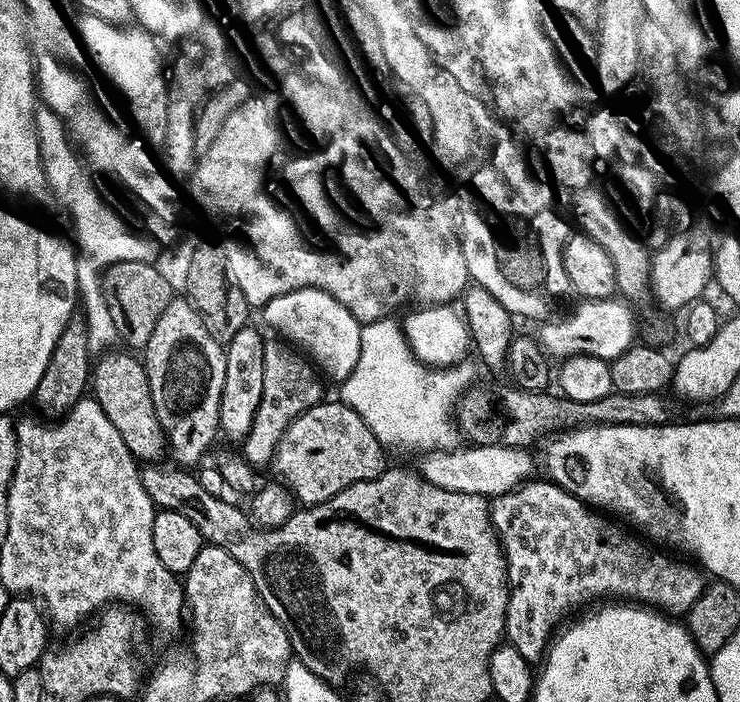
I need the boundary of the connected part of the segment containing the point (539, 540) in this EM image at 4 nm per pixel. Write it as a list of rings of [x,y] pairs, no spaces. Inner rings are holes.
[[[547,478],[527,481],[517,489],[493,497],[489,512],[496,534],[500,537],[507,566],[509,588],[504,636],[531,664],[537,663],[547,653],[554,629],[571,608],[580,608],[588,603],[591,605],[601,598],[619,598],[680,618],[691,610],[706,585],[705,573],[695,563],[687,559],[675,560],[664,553],[667,551],[645,542],[639,535],[636,537],[623,532],[615,524],[615,519],[601,514]]]

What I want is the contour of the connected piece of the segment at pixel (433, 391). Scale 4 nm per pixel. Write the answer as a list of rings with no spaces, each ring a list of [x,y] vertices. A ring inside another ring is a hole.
[[[395,319],[375,320],[360,330],[360,353],[354,370],[339,385],[339,399],[349,404],[370,426],[370,430],[385,446],[397,444],[400,448],[417,448],[417,453],[427,454],[437,450],[452,450],[458,444],[458,429],[450,419],[461,392],[473,383],[472,368],[468,362],[451,366],[421,364],[408,346],[399,323]]]

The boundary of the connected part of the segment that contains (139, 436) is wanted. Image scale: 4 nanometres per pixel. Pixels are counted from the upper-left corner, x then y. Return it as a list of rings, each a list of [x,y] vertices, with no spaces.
[[[123,351],[108,352],[97,364],[95,361],[91,365],[90,392],[137,461],[160,462],[166,456],[166,438],[157,422],[146,370],[137,357],[136,360],[132,357],[135,355],[131,351]]]

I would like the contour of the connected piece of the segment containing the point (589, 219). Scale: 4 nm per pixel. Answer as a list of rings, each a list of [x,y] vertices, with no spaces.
[[[580,186],[575,189],[576,197],[572,200],[572,212],[576,215],[576,224],[583,235],[594,238],[594,242],[598,242],[598,246],[602,246],[602,250],[606,250],[606,254],[610,254],[610,262],[614,262],[614,274],[616,275],[616,286],[619,293],[626,297],[629,301],[637,302],[644,295],[650,292],[650,252],[644,249],[644,244],[631,232],[629,225],[622,219],[619,211],[596,189],[596,186]]]

